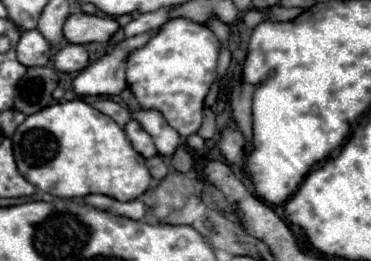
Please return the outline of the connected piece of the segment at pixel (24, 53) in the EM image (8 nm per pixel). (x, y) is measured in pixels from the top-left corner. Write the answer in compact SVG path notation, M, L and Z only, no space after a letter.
M24 30L18 44L16 44L16 54L20 64L24 66L46 66L50 56L52 56L52 48L48 44L48 40L44 40L44 36L40 36L38 30Z

